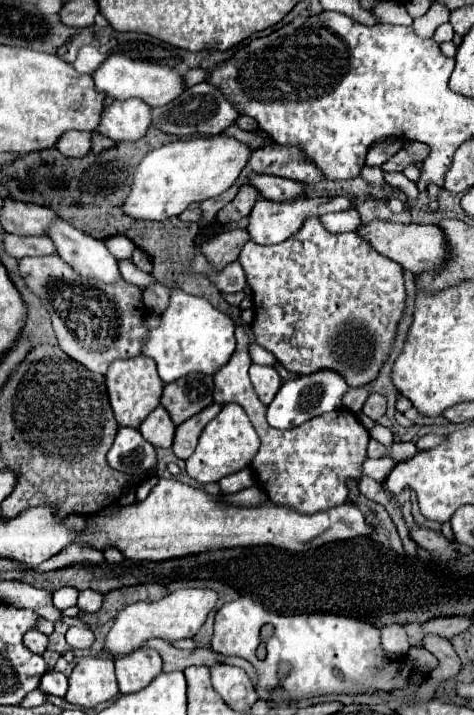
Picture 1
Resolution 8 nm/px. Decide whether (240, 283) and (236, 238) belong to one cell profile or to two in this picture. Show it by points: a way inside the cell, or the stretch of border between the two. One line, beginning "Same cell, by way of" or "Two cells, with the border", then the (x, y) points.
Two cells, with the border (211, 271), (221, 272), (227, 265), (229, 265), (229, 263), (238, 260)

